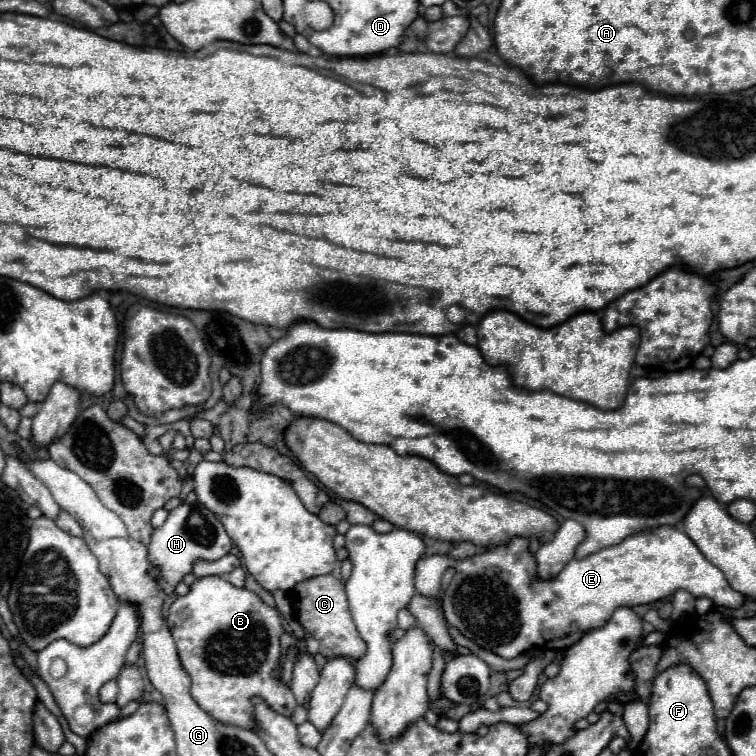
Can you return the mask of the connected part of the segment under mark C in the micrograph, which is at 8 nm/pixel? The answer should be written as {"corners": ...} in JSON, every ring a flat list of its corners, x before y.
{"corners":[[332,575,310,577,308,581,302,581,292,591,288,591,288,599,290,599,290,605,294,601,294,615,296,615,298,623,304,627,304,631,320,641,320,655,324,655,326,659,336,657,336,655,360,659,364,655,366,645,360,639,356,625,350,617,348,599,346,599,346,591,344,591,342,581,338,581]]}

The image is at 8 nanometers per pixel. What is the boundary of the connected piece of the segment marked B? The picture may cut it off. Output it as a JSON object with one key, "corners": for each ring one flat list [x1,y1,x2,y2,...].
{"corners":[[226,577,196,579,188,595,176,597,170,605,166,625,176,641,180,663,192,679,192,699,216,721,256,731,252,697,262,697,272,711,292,717,296,697,282,679,272,677,282,657,280,613,256,593,234,587]]}

